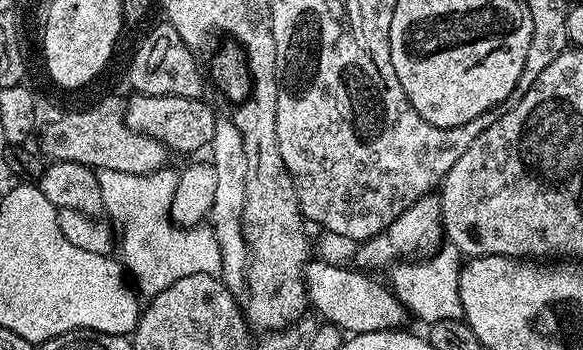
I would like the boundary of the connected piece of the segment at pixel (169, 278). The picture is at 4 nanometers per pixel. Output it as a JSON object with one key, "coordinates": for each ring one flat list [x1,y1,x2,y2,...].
{"coordinates":[[166,166,151,174,120,173,105,169,98,170,96,175,101,187,104,212,118,233,120,262,142,298,150,300,183,277,196,273,219,274,220,247,211,229,182,229,170,220,173,196,179,180,176,168]]}

